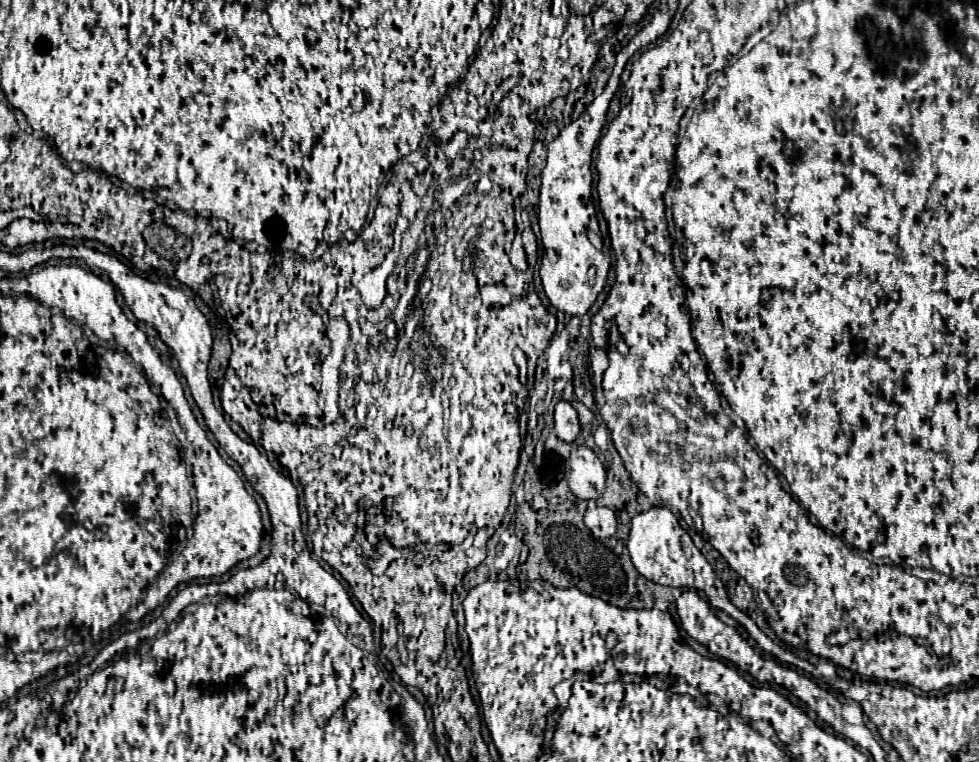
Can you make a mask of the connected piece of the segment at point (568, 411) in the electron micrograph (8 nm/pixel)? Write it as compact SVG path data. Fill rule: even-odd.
M559 401L555 405L555 433L561 441L573 443L579 435L579 419L577 411L569 401Z

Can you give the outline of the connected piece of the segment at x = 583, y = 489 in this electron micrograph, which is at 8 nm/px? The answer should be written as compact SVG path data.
M577 447L571 455L569 489L579 499L599 499L605 491L605 467L589 447Z

